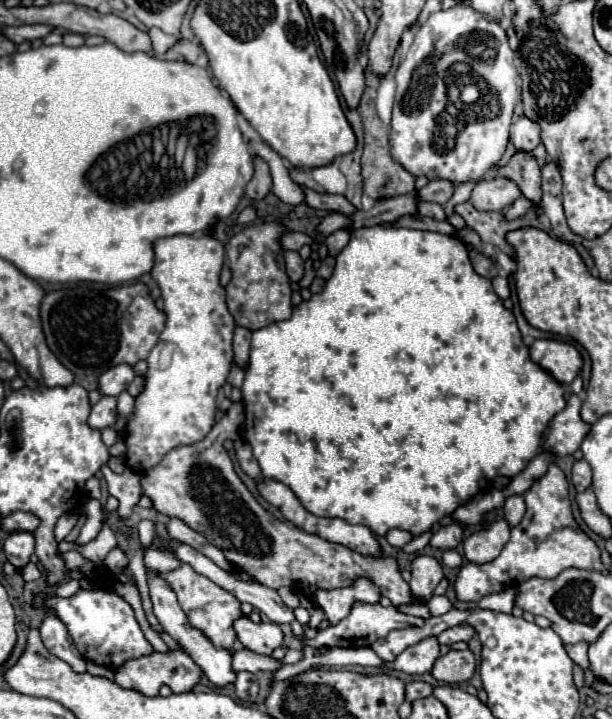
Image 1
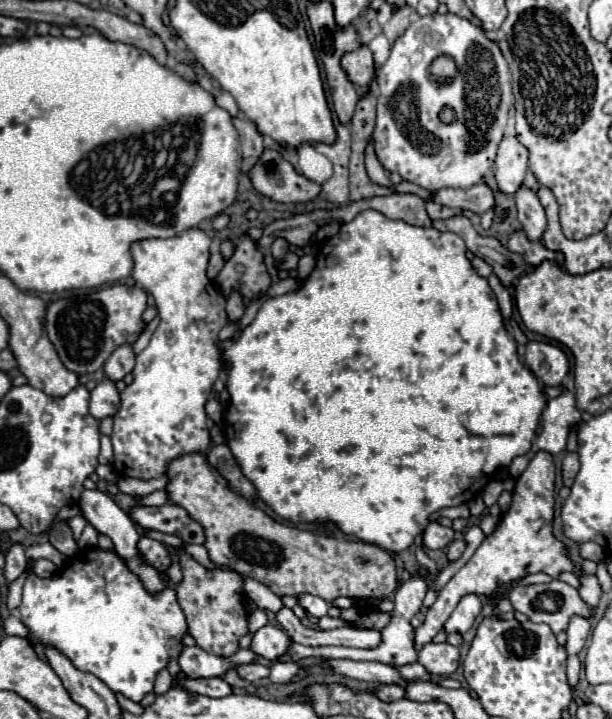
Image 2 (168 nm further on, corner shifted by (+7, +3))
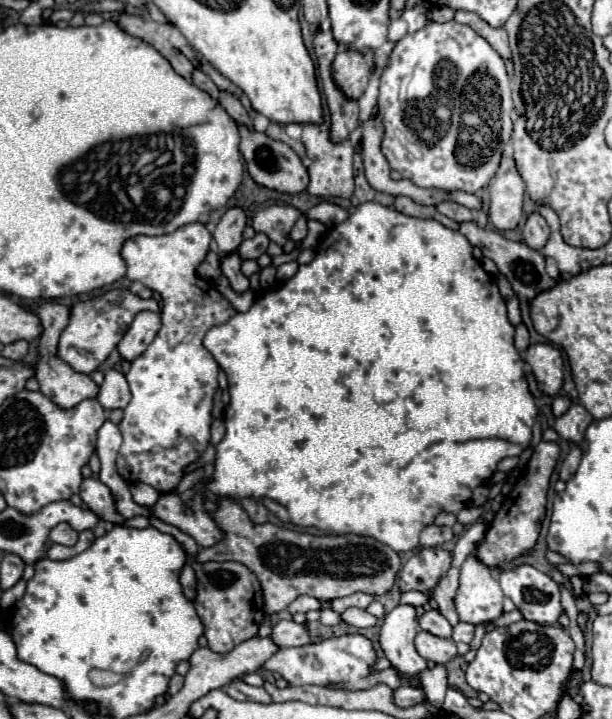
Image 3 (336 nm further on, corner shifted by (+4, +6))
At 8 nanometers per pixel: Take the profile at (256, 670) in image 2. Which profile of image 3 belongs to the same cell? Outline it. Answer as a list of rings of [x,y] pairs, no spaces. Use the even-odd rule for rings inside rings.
[[[353,634],[353,636],[341,636],[341,638],[327,638],[327,640],[319,640],[313,644],[305,644],[299,648],[287,648],[287,650],[277,650],[265,664],[263,670],[267,672],[279,672],[291,686],[295,684],[317,684],[317,686],[327,686],[331,684],[333,688],[347,688],[347,690],[365,690],[367,686],[375,686],[375,682],[383,682],[391,688],[397,688],[401,684],[401,678],[397,676],[395,668],[387,668],[383,672],[371,672],[371,664],[375,662],[375,650],[371,646],[371,642],[361,636],[361,634]]]

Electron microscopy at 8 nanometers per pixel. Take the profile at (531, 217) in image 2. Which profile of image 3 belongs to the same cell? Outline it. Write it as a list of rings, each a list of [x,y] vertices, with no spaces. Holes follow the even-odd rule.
[[[539,212],[529,214],[529,218],[525,222],[525,228],[523,228],[525,244],[533,250],[541,250],[545,246],[547,238],[549,238],[549,226],[547,226],[545,218]]]

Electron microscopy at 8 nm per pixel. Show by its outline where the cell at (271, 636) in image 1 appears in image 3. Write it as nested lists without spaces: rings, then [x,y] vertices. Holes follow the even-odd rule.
[[[281,620],[271,630],[271,640],[279,648],[295,648],[311,642],[311,636],[303,624],[295,624],[293,620]]]

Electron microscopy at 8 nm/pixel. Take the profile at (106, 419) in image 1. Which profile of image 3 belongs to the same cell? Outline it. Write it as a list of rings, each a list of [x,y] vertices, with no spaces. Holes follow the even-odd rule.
[[[109,370],[105,374],[103,384],[99,386],[97,402],[105,410],[113,410],[113,408],[125,408],[129,400],[131,400],[131,392],[129,392],[125,376],[119,370]]]

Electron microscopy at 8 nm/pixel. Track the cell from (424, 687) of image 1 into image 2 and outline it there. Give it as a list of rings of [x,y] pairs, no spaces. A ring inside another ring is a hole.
[[[380,685],[372,693],[376,693],[376,697],[380,697],[380,701],[398,701],[398,699],[404,697],[404,687],[400,687],[400,685]]]

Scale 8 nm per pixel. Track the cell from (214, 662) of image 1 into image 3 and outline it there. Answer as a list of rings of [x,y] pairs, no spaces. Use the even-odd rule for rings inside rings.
[[[87,478],[81,484],[81,492],[79,492],[81,500],[87,504],[87,508],[99,516],[99,520],[107,520],[111,524],[123,526],[125,518],[117,512],[115,500],[111,496],[111,490],[99,482],[97,478]]]

